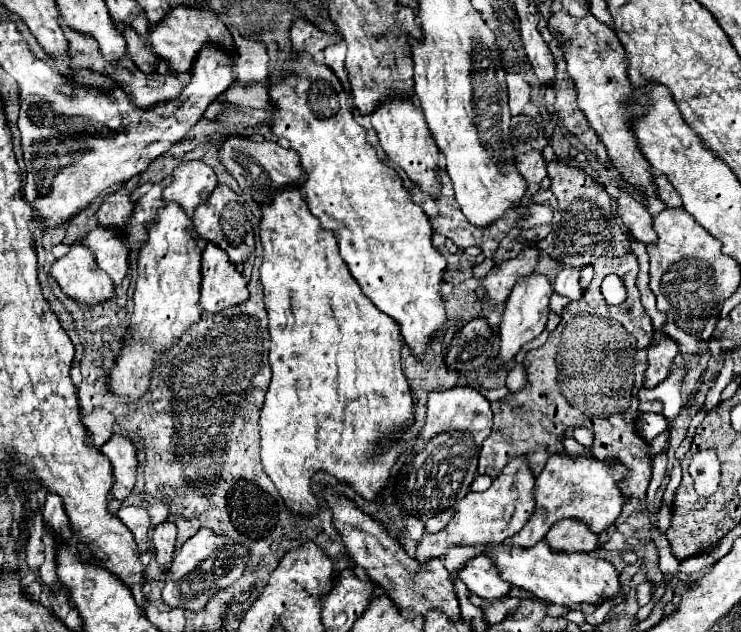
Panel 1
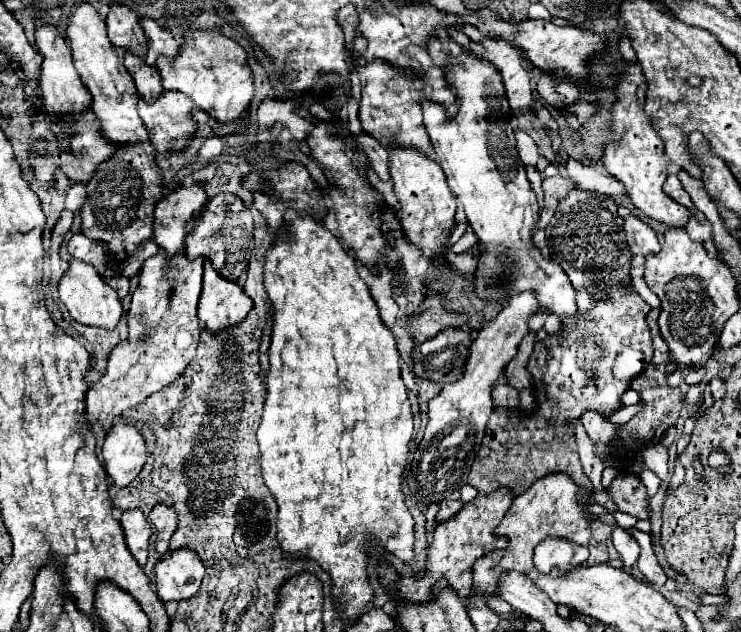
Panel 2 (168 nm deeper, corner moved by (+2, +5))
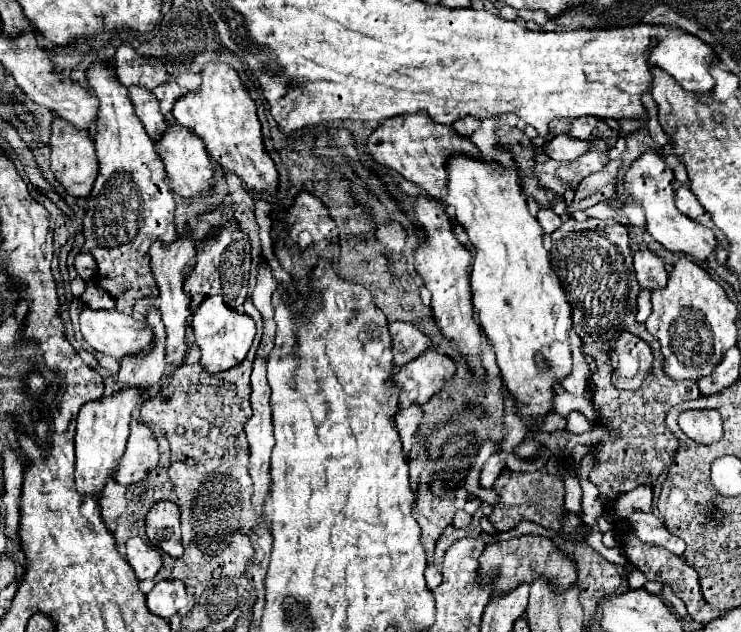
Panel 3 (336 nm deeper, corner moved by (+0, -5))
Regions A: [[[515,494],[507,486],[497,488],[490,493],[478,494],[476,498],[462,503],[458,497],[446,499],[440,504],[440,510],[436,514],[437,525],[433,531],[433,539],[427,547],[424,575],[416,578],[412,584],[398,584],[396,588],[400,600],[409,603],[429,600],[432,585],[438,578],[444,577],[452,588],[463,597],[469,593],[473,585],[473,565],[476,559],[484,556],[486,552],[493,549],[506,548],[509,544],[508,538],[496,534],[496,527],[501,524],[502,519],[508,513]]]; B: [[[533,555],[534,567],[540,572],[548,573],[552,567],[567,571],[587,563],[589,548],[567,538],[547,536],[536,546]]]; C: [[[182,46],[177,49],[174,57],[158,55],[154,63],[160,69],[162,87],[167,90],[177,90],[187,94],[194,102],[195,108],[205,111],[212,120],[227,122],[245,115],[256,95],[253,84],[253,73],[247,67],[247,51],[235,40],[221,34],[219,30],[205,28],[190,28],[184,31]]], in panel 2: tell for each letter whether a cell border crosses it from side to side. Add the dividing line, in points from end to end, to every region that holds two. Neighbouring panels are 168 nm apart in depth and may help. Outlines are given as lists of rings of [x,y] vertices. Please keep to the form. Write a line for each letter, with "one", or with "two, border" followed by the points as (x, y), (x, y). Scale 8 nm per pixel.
A: two, border (463, 503), (455, 514), (437, 523)
B: one
C: one

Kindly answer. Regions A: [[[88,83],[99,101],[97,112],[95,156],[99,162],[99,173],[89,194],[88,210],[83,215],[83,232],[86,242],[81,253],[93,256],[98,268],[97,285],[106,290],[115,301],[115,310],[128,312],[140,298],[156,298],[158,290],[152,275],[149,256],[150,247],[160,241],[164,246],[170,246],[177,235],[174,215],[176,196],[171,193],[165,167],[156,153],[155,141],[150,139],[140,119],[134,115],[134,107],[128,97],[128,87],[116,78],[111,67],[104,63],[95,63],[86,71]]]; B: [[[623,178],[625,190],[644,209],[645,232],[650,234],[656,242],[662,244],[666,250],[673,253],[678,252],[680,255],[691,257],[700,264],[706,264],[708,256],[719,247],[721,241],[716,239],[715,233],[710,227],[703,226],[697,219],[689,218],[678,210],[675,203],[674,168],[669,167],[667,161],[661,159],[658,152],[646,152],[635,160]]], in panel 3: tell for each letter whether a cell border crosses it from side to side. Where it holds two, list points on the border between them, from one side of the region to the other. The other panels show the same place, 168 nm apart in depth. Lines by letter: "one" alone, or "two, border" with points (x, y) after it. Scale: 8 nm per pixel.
A: one
B: one

